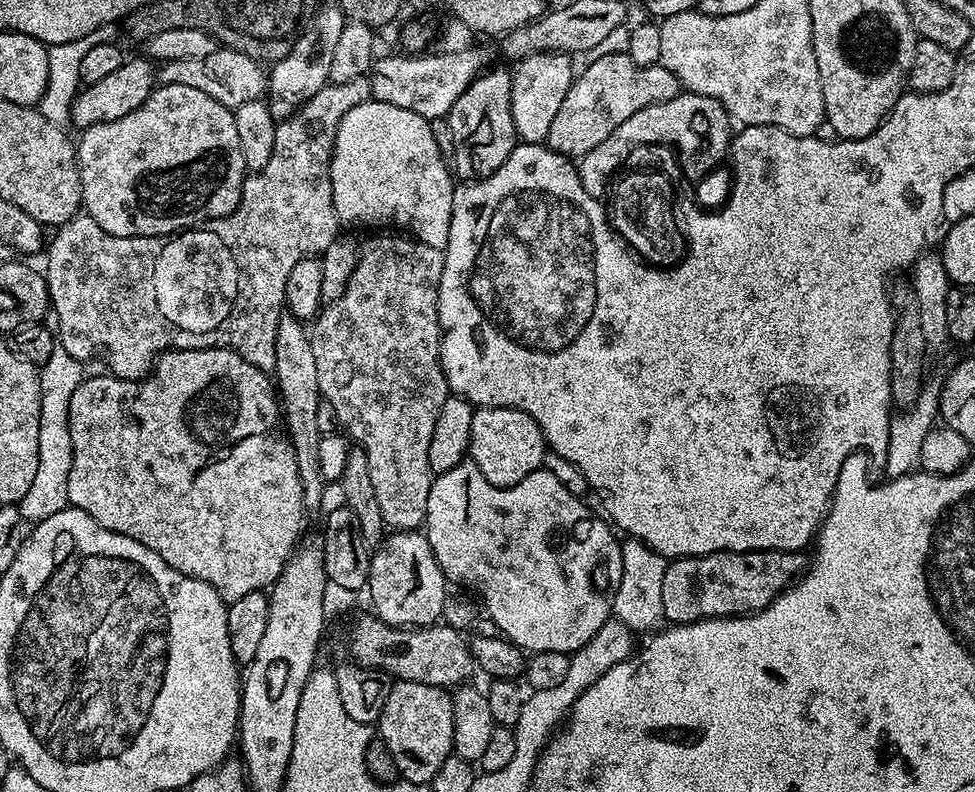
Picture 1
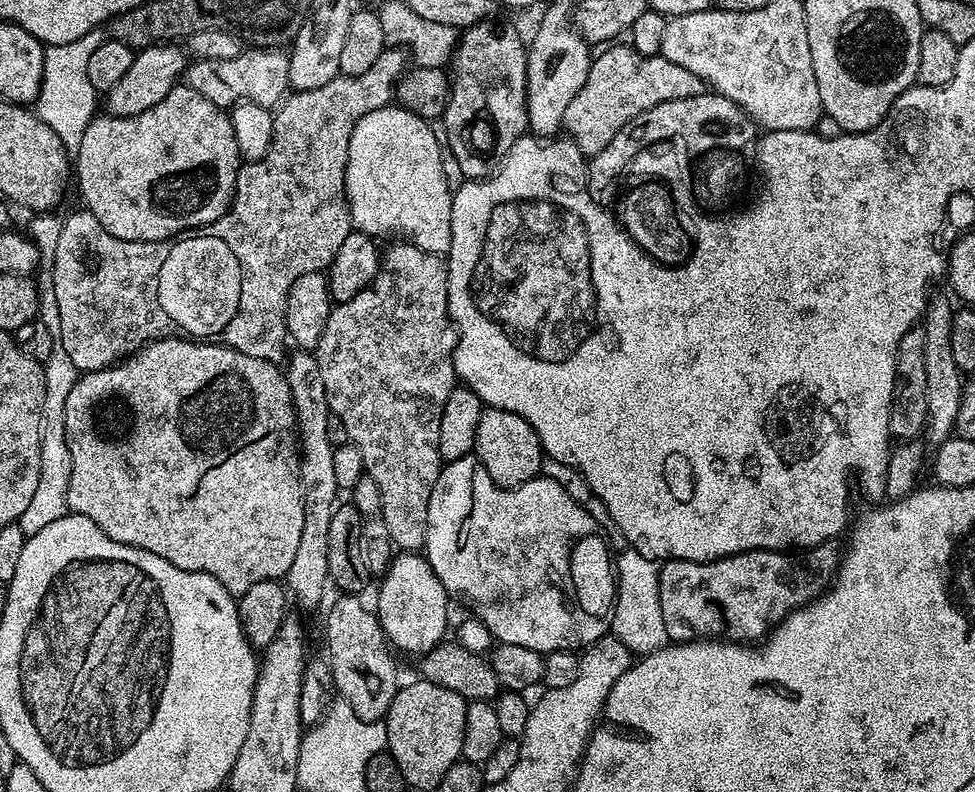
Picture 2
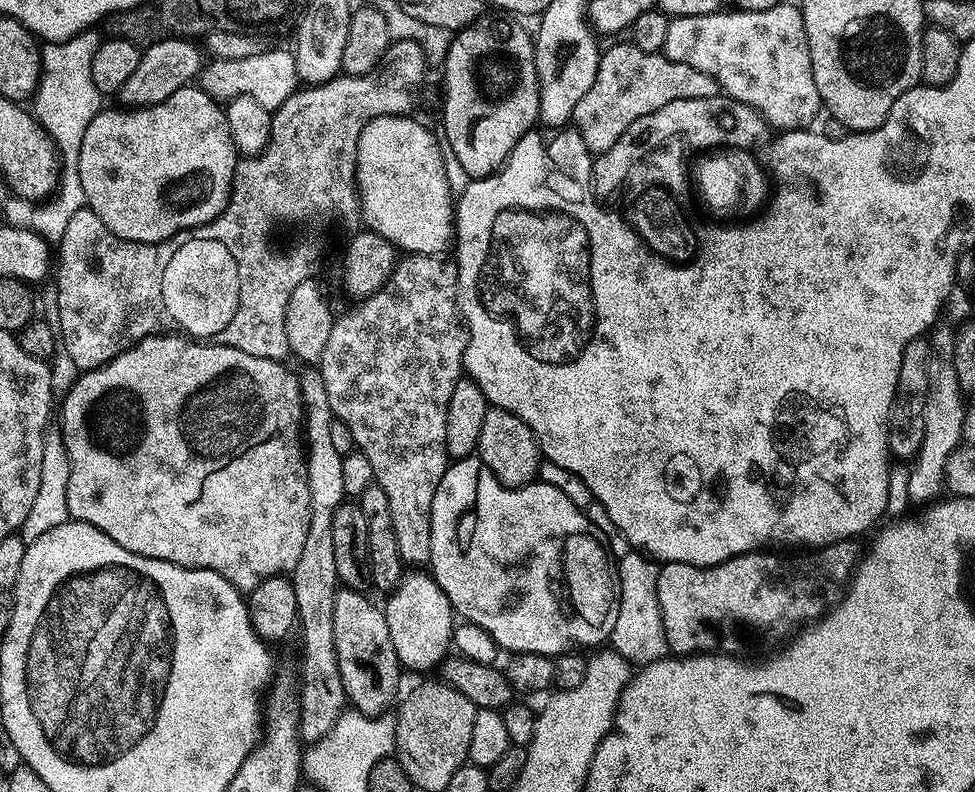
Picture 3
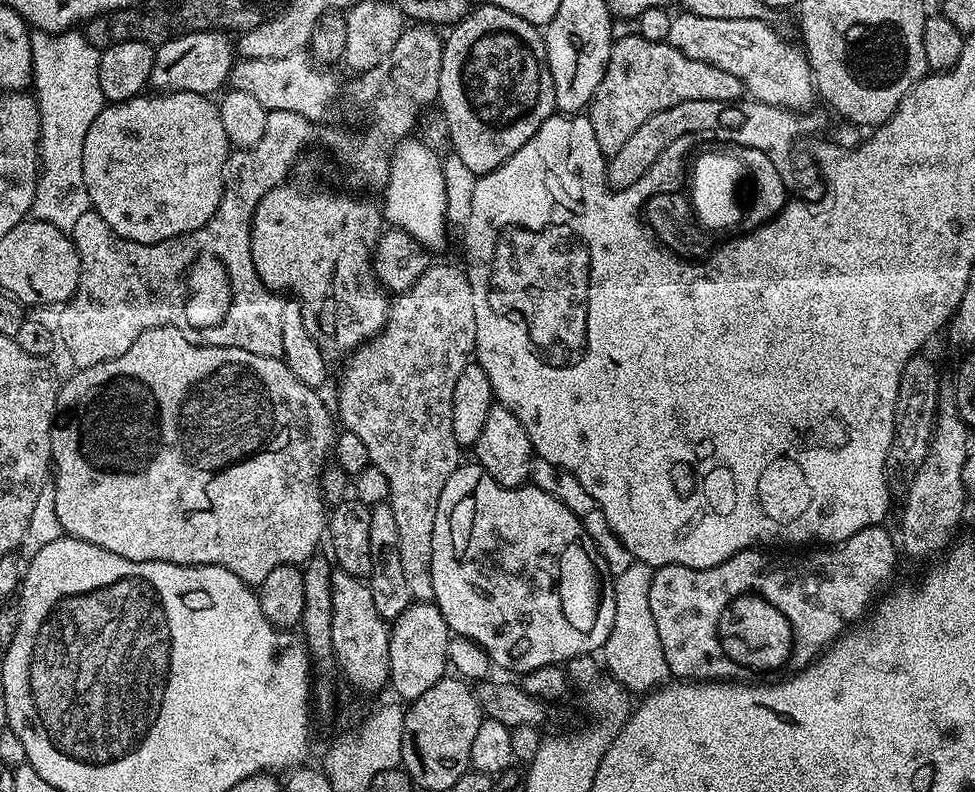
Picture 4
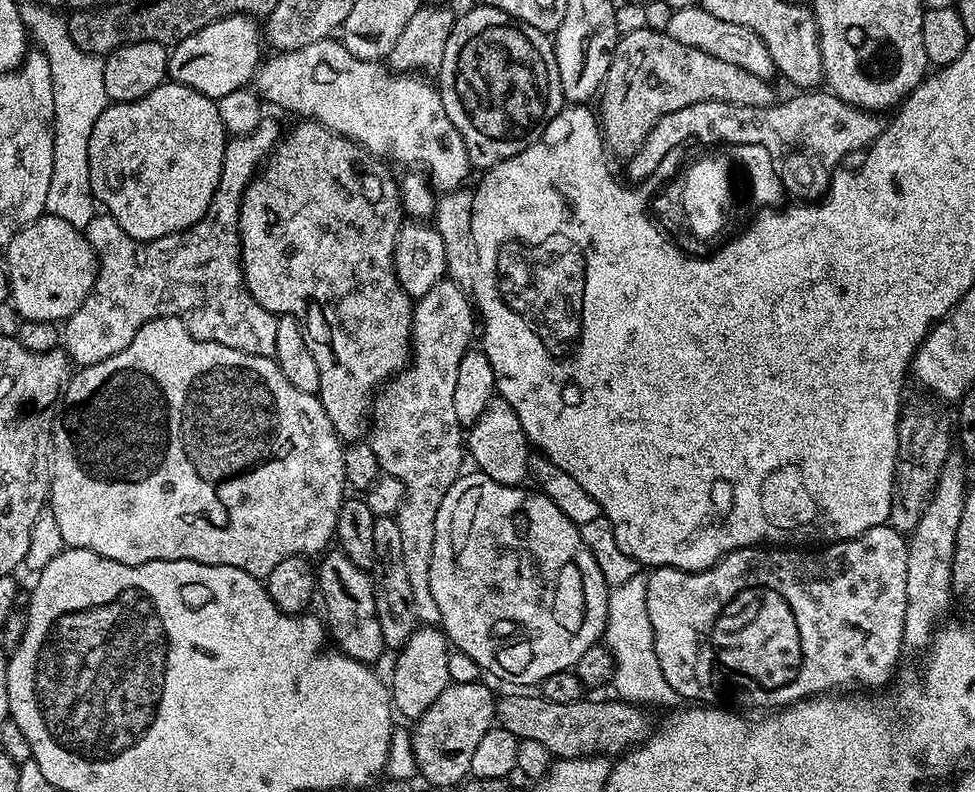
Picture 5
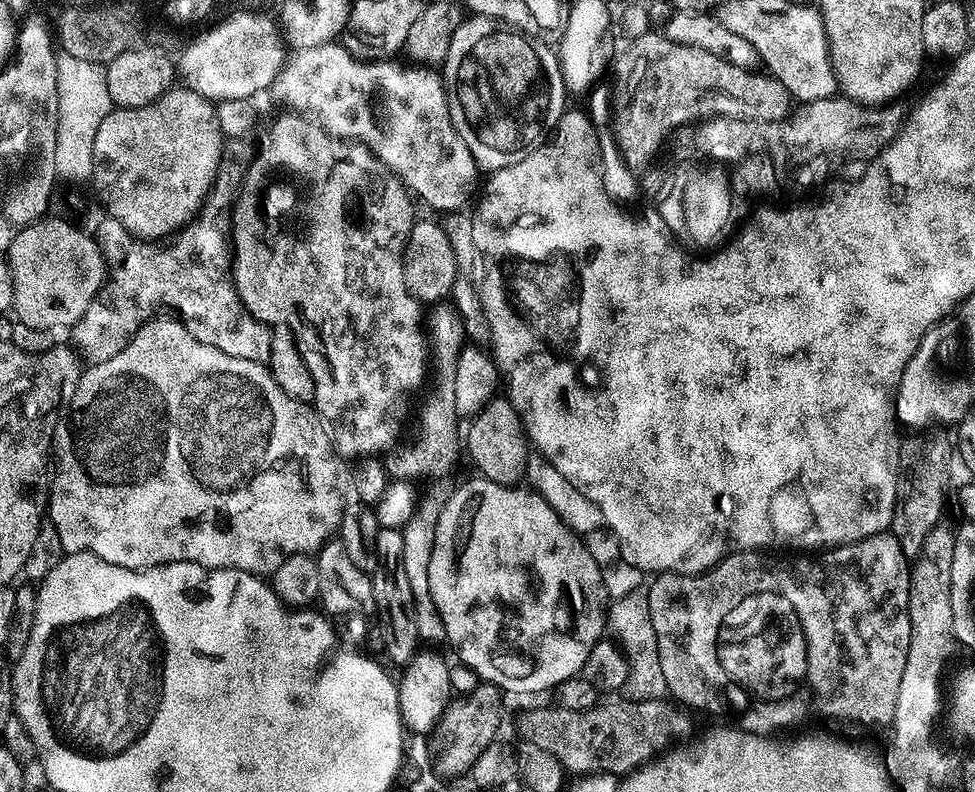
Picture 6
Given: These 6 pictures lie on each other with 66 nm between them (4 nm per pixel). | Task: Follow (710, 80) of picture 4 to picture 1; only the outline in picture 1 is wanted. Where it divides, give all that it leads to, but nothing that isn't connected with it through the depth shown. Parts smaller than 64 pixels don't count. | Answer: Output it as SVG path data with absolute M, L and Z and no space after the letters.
M627 51L608 52L593 64L586 65L581 72L579 69L550 125L547 147L569 158L585 156L594 150L594 146L598 146L598 142L610 138L610 134L614 134L626 118L638 114L638 110L646 110L646 106L679 96L681 91L679 78L670 74L663 64L638 66L629 58Z

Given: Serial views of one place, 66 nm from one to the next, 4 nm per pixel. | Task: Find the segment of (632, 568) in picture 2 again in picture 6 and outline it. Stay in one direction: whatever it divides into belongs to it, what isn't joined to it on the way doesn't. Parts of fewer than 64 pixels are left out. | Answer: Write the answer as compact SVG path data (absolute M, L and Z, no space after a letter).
M637 590L613 599L606 608L606 628L628 657L628 677L622 689L623 699L665 699L668 696L668 687L666 677L662 675L662 662L658 659L658 640L654 638L654 626L650 622L647 591Z

